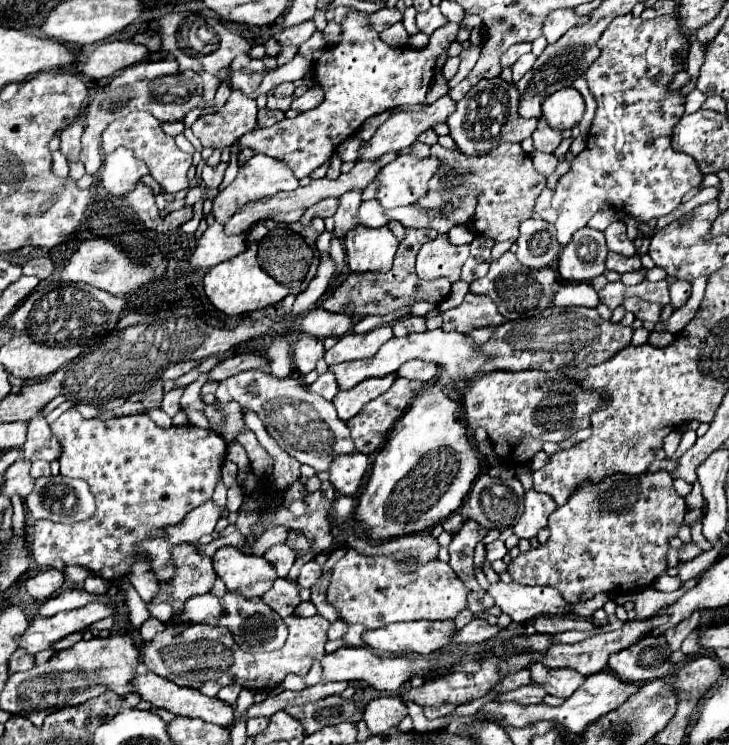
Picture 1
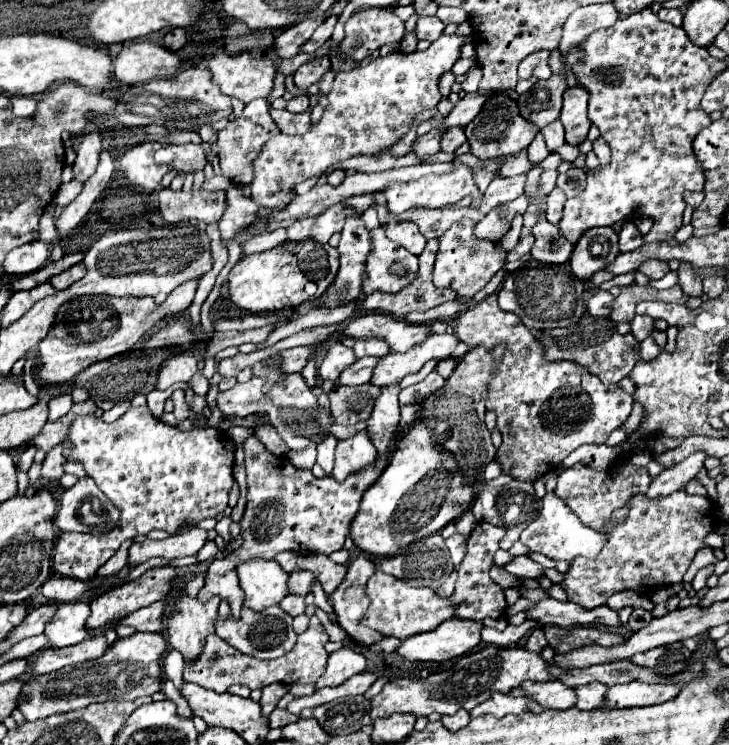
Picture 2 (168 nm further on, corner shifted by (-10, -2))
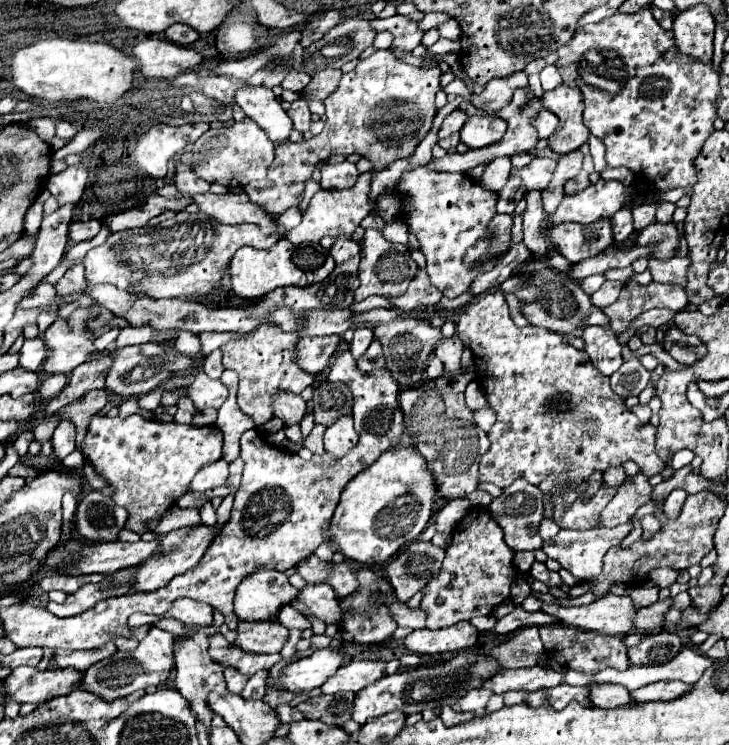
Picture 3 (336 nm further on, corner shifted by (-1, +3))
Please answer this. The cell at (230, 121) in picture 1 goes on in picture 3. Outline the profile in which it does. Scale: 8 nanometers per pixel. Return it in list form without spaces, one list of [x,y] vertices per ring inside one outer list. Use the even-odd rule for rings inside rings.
[[[243,117],[243,121],[233,123],[231,127],[223,129],[209,129],[203,133],[199,141],[195,141],[193,147],[193,171],[209,181],[209,183],[221,183],[225,187],[243,187],[253,179],[263,179],[267,175],[267,165],[273,161],[273,141],[265,135],[265,131],[251,119]]]

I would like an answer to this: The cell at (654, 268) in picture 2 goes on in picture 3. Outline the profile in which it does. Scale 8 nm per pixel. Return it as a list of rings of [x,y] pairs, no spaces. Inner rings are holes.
[[[687,257],[683,259],[649,259],[649,271],[653,275],[653,281],[659,283],[677,283],[685,285],[685,273],[687,273]]]

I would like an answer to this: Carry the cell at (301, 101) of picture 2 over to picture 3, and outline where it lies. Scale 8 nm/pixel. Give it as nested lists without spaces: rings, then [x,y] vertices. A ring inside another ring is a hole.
[[[297,99],[291,103],[291,107],[287,109],[287,115],[291,117],[293,121],[293,127],[301,133],[309,131],[309,123],[311,123],[311,111],[309,111],[309,105],[305,99]]]

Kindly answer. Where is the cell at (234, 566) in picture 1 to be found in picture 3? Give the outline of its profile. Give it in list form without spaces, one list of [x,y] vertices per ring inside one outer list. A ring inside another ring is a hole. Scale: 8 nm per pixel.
[[[259,567],[239,583],[235,613],[241,621],[277,619],[279,609],[291,603],[291,597],[295,597],[295,587],[287,581],[285,573]]]

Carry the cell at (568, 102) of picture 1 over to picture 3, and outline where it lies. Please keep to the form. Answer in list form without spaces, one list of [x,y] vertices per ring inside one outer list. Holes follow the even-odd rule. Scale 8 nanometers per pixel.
[[[563,83],[553,91],[547,91],[543,95],[543,107],[559,117],[559,129],[549,137],[549,147],[555,153],[571,153],[587,141],[589,133],[581,119],[583,97],[577,87]]]

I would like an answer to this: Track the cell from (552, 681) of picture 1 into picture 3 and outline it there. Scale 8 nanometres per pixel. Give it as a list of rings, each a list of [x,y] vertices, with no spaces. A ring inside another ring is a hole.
[[[591,685],[589,689],[589,701],[595,707],[613,709],[619,705],[627,705],[627,701],[633,701],[629,691],[621,685]]]

